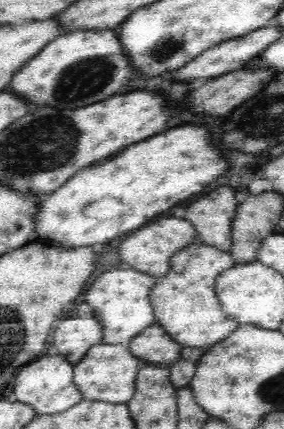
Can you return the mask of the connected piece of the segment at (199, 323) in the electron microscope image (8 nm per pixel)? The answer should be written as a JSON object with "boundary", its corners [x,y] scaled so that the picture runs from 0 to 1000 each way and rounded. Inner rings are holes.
{"boundary":[[[669,569],[613,590],[599,604],[599,627],[570,646],[553,646],[549,664],[528,678],[528,702],[549,753],[563,753],[585,776],[641,807],[732,814],[754,800],[796,790],[845,753],[827,739],[782,725],[761,676],[761,646],[782,632],[827,618],[817,592],[725,569]]]}

